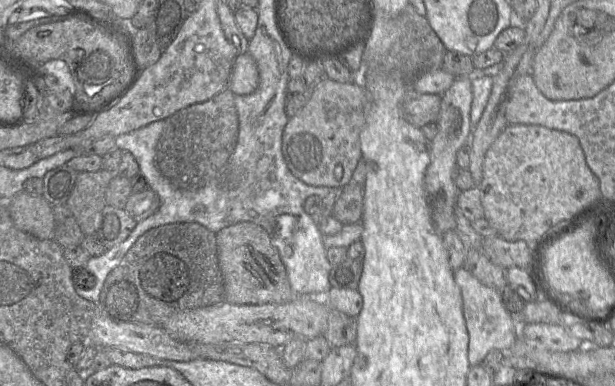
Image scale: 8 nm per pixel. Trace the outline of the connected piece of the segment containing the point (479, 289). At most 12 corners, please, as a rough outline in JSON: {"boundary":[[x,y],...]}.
{"boundary":[[464,267],[462,296],[470,366],[490,350],[510,352],[519,326],[500,292]]}

